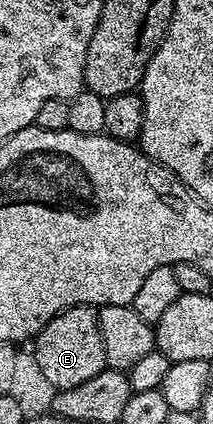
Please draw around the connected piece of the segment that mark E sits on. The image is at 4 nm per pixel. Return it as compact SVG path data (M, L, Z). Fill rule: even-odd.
M76 305L65 309L45 324L33 340L33 359L45 373L46 380L53 387L64 391L73 385L82 385L89 377L97 377L107 367L105 345L101 341L99 312L94 307Z

